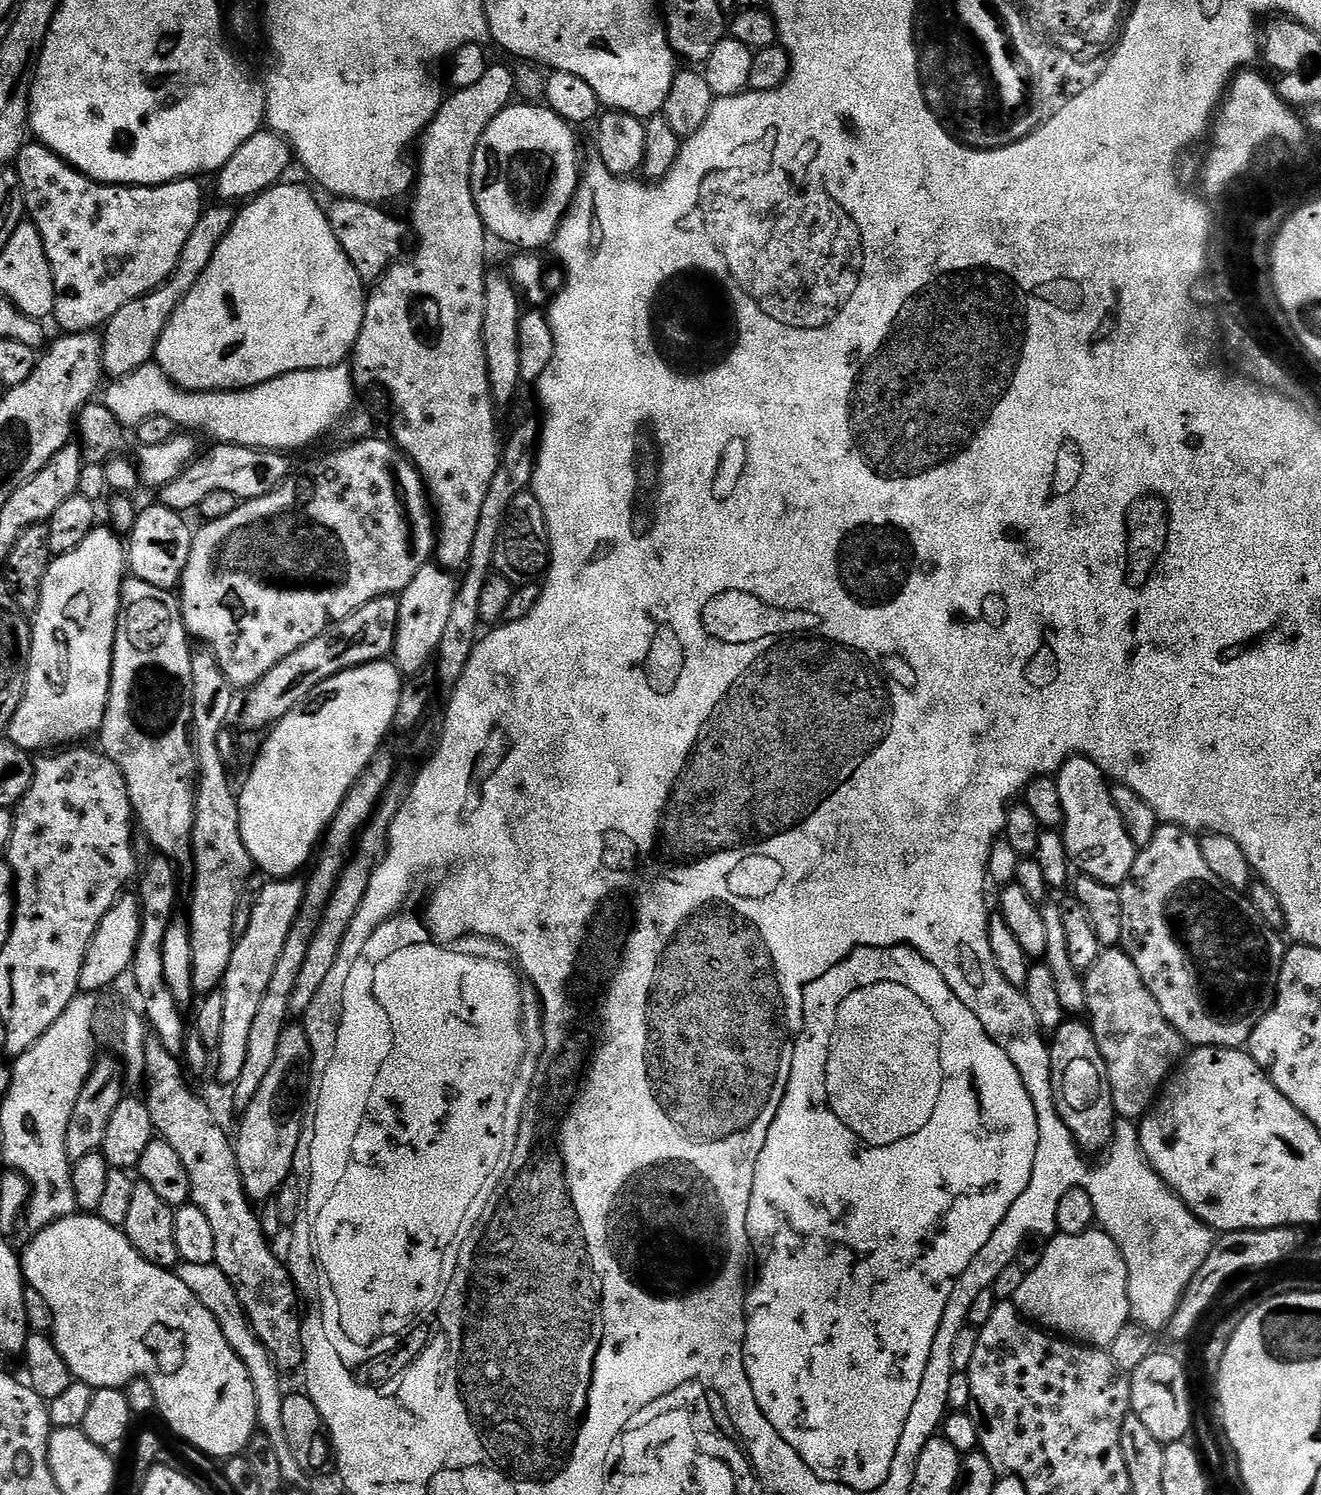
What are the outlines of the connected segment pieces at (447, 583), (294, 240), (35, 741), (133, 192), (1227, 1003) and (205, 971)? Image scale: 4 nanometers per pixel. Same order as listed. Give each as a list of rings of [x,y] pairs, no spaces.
[[[430,562],[422,570],[418,570],[414,582],[410,582],[410,586],[406,586],[406,590],[399,593],[400,609],[396,627],[394,663],[405,677],[419,676],[435,657],[442,642],[442,634],[446,630],[446,622],[450,619],[450,609],[454,606],[458,587],[457,577],[452,576],[455,575],[441,568],[439,563]]]
[[[281,182],[272,188],[267,188],[261,196],[247,201],[241,207],[244,209],[236,212],[236,220],[232,223],[232,229],[224,235],[218,250],[214,250],[214,258],[210,258],[210,266],[206,266],[202,278],[198,278],[198,286],[194,286],[194,290],[186,294],[186,302],[178,306],[166,330],[162,330],[162,338],[156,347],[155,363],[159,364],[173,384],[184,392],[243,392],[247,388],[257,388],[260,384],[291,372],[339,368],[352,355],[352,350],[358,342],[358,334],[362,330],[366,285],[360,279],[358,270],[354,270],[350,258],[346,258],[338,238],[334,238],[334,230],[330,230],[325,205],[323,203],[320,205],[306,189],[288,183]]]
[[[108,526],[93,528],[86,542],[82,542],[76,552],[55,557],[50,570],[46,570],[40,604],[32,624],[32,657],[28,667],[26,694],[6,733],[7,739],[19,748],[26,749],[29,754],[44,754],[49,750],[75,745],[83,741],[80,740],[83,736],[91,732],[92,735],[99,733],[104,724],[108,714],[108,695],[112,690],[116,630],[120,627],[122,593],[128,571],[125,541]]]
[[[39,142],[25,143],[15,158],[14,171],[22,182],[22,194],[24,195],[27,219],[36,225],[36,229],[42,234],[42,242],[46,246],[46,258],[50,262],[50,270],[54,278],[54,290],[56,291],[54,320],[60,323],[61,329],[59,331],[64,334],[79,334],[103,329],[108,320],[114,318],[114,314],[118,314],[118,310],[122,310],[122,306],[130,306],[130,302],[147,296],[149,292],[153,292],[155,288],[160,287],[168,279],[168,275],[176,268],[178,258],[182,254],[182,246],[186,246],[186,238],[190,238],[194,226],[198,226],[200,214],[206,207],[204,192],[200,189],[201,181],[199,179],[172,180],[168,184],[155,186],[99,184],[98,181],[92,180],[89,176],[82,175],[77,168],[71,168],[61,156],[54,154],[45,144]]]
[[[1161,823],[1154,830],[1154,838],[1144,848],[1136,853],[1136,861],[1126,878],[1126,882],[1119,885],[1120,905],[1122,906],[1122,934],[1120,935],[1119,947],[1132,959],[1134,966],[1138,966],[1138,974],[1146,982],[1150,994],[1162,1006],[1162,1014],[1178,1030],[1180,1037],[1189,1045],[1202,1048],[1240,1048],[1247,1045],[1252,1032],[1258,1026],[1258,1022],[1272,1008],[1276,1001],[1276,987],[1280,981],[1280,967],[1284,964],[1285,945],[1280,945],[1280,940],[1275,931],[1269,928],[1264,920],[1256,913],[1251,899],[1247,895],[1236,892],[1233,888],[1227,888],[1206,866],[1206,858],[1202,858],[1199,839],[1186,828],[1180,828],[1177,824]]]
[[[200,650],[192,657],[194,670],[194,694],[192,695],[192,735],[194,737],[194,751],[198,769],[198,783],[196,785],[196,817],[192,831],[192,847],[194,849],[194,865],[196,877],[192,880],[192,916],[190,915],[190,929],[192,932],[192,954],[194,980],[192,987],[197,993],[207,994],[215,992],[223,985],[224,975],[230,966],[232,949],[234,947],[235,912],[241,903],[240,891],[248,880],[248,875],[254,872],[254,865],[246,846],[242,842],[240,833],[240,802],[237,793],[232,792],[232,784],[228,781],[229,767],[224,764],[218,754],[218,734],[225,731],[228,715],[232,712],[232,683],[226,679],[220,669],[220,663],[211,651]]]

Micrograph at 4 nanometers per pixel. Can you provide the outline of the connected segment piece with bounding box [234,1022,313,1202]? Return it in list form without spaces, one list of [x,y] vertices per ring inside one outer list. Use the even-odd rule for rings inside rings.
[[[289,1023],[285,1027],[282,1038],[278,1042],[278,1050],[266,1078],[262,1078],[262,1086],[258,1086],[258,1094],[243,1109],[240,1120],[240,1133],[234,1136],[236,1165],[240,1171],[240,1181],[244,1186],[244,1194],[249,1201],[265,1202],[273,1199],[280,1189],[285,1187],[288,1175],[292,1172],[292,1163],[296,1160],[296,1151],[301,1151],[300,1135],[306,1132],[306,1116],[304,1120],[304,1083],[308,1080],[308,1063],[311,1062],[313,1048],[305,1029]]]

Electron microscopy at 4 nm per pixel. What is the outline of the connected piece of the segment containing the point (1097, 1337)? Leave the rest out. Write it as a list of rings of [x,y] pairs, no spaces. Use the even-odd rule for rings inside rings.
[[[1089,1230],[1082,1234],[1056,1234],[1044,1245],[1042,1262],[1034,1270],[1024,1273],[1022,1286],[1014,1297],[1016,1311],[1025,1320],[1069,1342],[1107,1349],[1114,1337],[1130,1322],[1132,1307],[1128,1297],[1128,1267],[1122,1250],[1114,1238],[1103,1230]]]

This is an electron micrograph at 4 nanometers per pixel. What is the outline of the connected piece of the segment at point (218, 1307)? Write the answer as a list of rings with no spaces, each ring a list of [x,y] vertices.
[[[214,1262],[210,1264],[181,1263],[176,1273],[179,1279],[186,1283],[186,1286],[189,1286],[191,1292],[215,1318],[222,1330],[223,1337],[227,1340],[227,1344],[234,1350],[236,1356],[243,1362],[247,1373],[250,1374],[251,1385],[254,1386],[259,1433],[273,1440],[282,1440],[285,1436],[285,1431],[282,1430],[282,1402],[285,1393],[280,1384],[279,1378],[281,1379],[281,1377],[269,1358],[268,1351],[258,1342],[245,1319],[230,1280],[226,1278],[226,1274]]]

